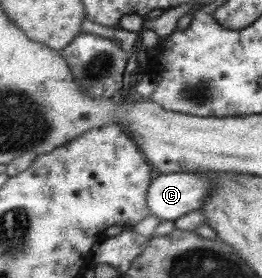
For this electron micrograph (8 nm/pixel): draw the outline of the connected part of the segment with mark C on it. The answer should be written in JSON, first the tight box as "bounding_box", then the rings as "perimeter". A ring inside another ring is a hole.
{"bounding_box":[149,172,212,222],"perimeter":[[[192,172],[158,173],[156,180],[149,184],[149,215],[155,215],[160,222],[174,222],[190,211],[200,210],[212,187],[211,179]]]}

